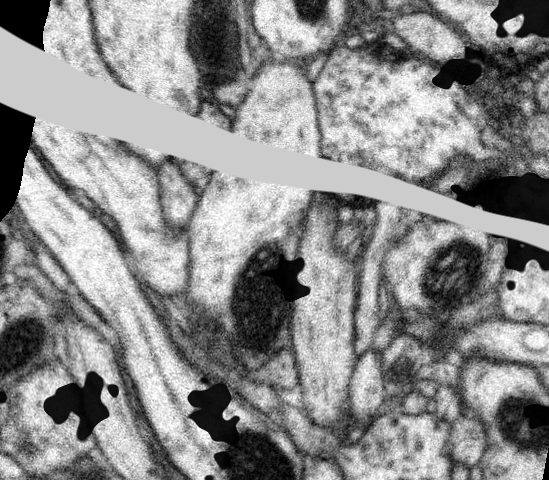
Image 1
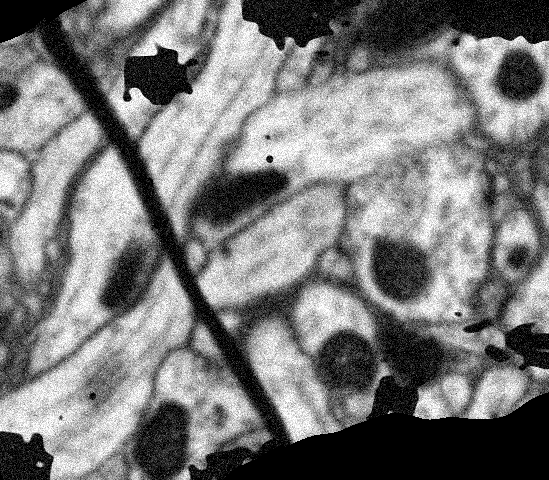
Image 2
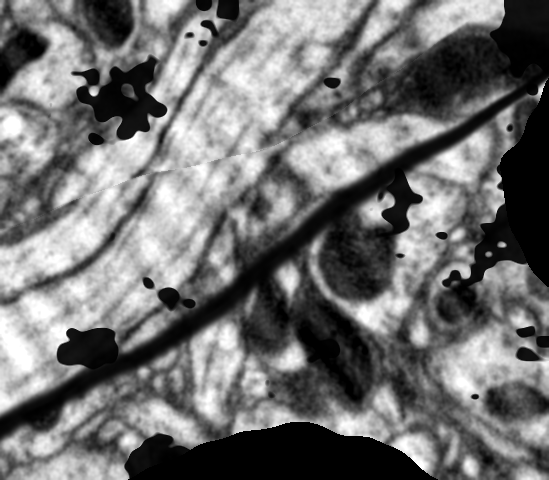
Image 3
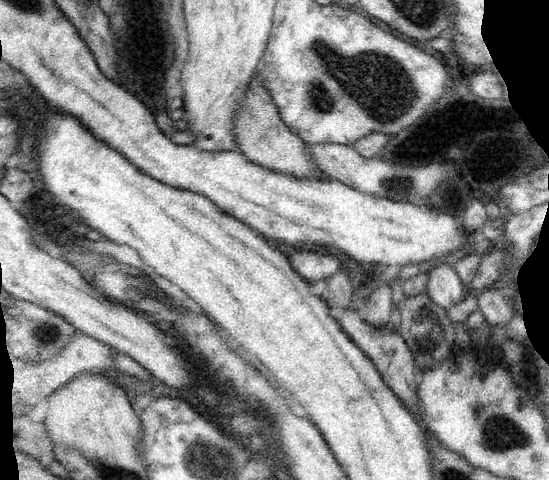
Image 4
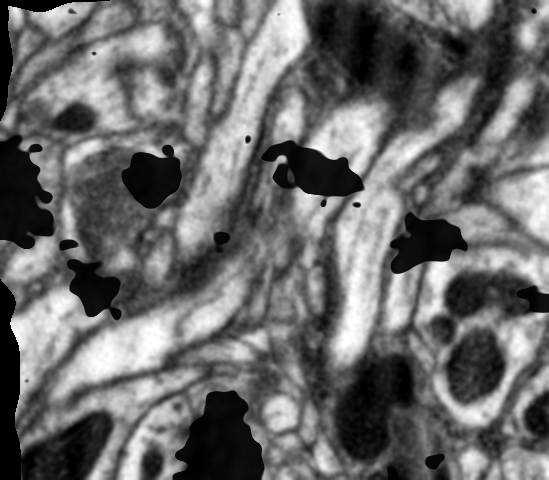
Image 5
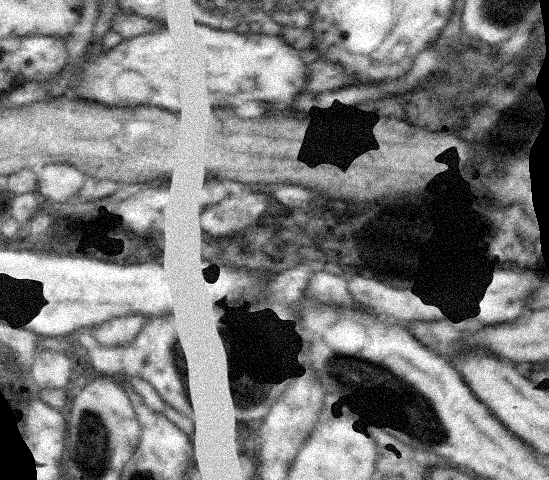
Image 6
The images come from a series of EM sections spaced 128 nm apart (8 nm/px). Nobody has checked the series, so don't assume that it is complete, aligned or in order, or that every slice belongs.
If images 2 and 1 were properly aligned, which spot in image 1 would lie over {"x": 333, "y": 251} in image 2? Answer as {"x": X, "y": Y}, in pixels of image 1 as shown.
{"x": 351, "y": 220}

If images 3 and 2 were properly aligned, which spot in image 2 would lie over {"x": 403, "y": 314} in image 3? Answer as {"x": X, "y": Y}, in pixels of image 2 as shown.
{"x": 466, "y": 297}

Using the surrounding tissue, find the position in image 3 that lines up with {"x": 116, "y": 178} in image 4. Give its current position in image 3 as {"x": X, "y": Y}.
{"x": 276, "y": 77}

